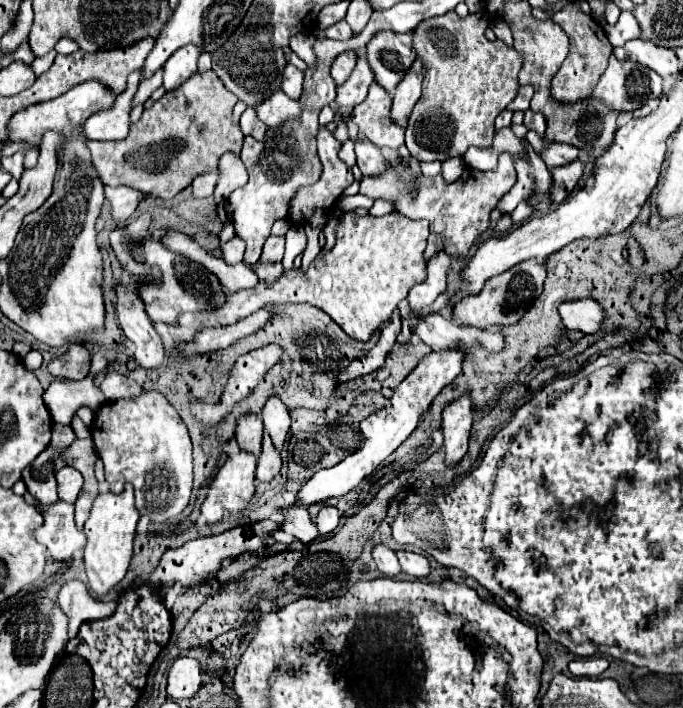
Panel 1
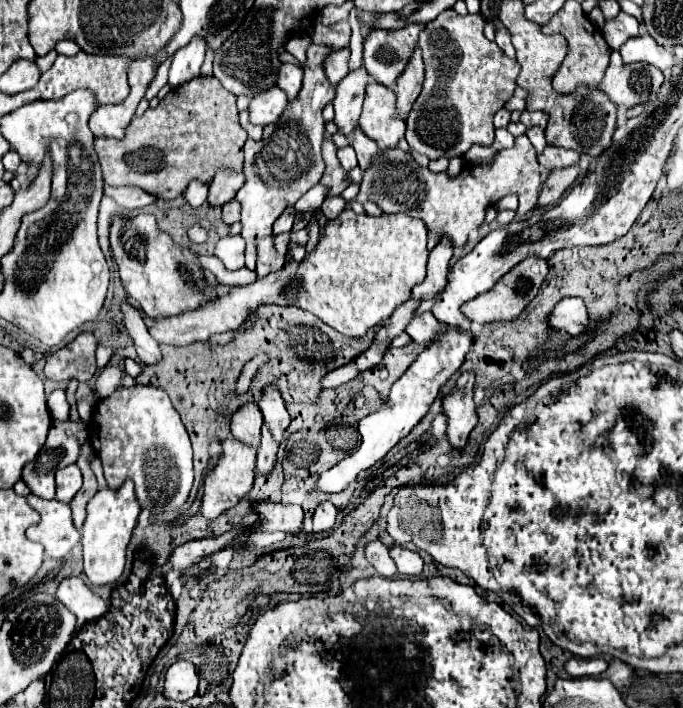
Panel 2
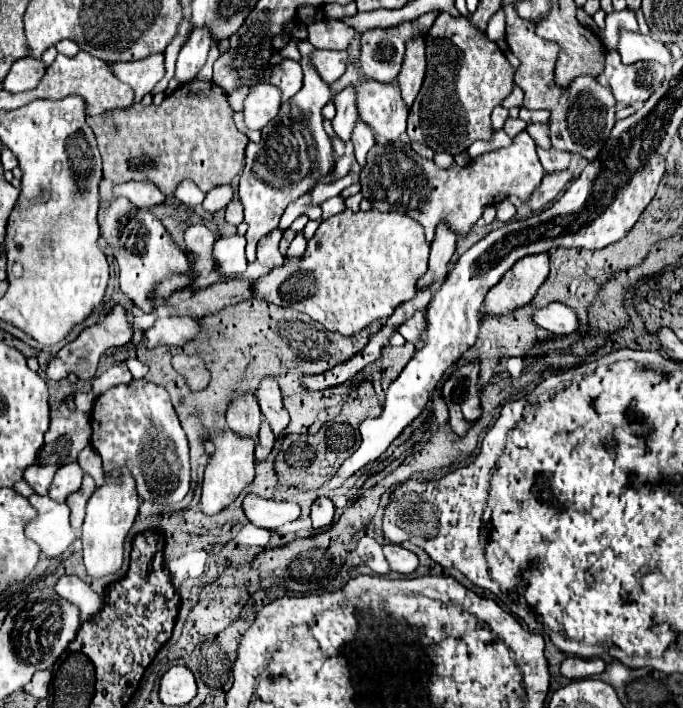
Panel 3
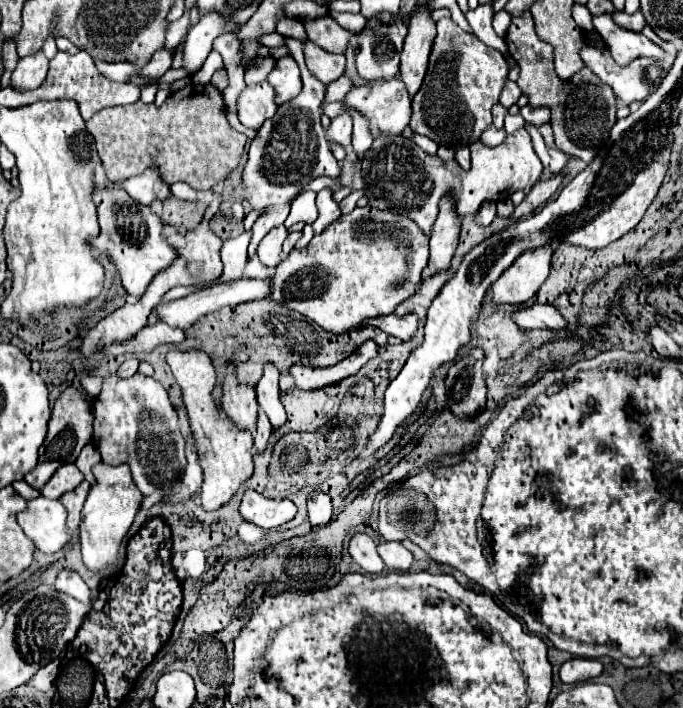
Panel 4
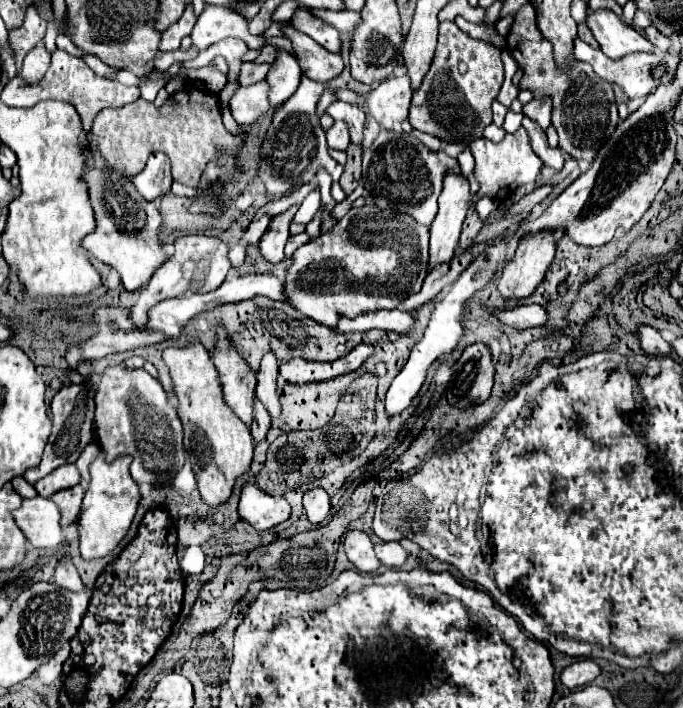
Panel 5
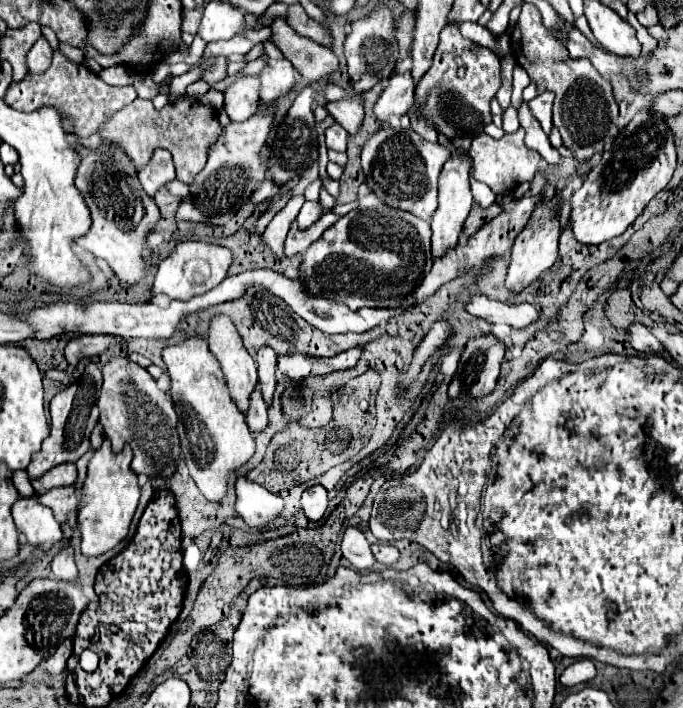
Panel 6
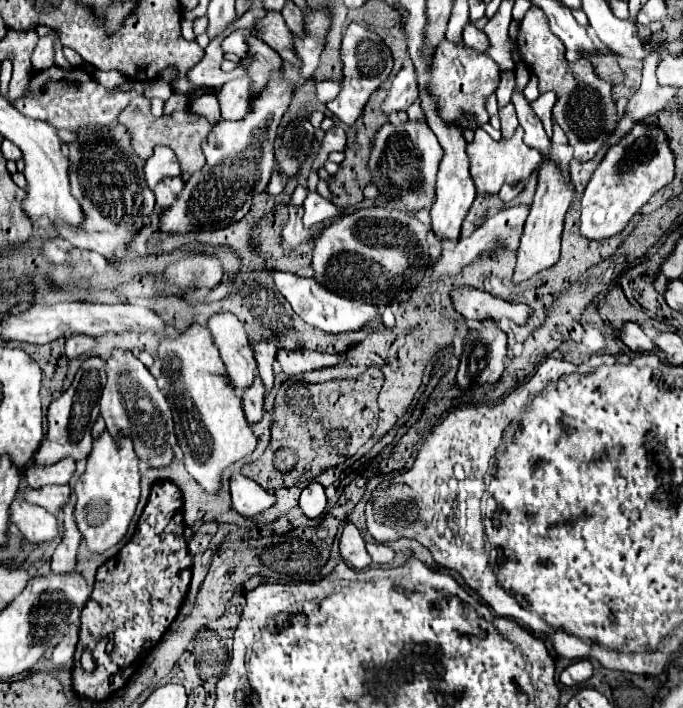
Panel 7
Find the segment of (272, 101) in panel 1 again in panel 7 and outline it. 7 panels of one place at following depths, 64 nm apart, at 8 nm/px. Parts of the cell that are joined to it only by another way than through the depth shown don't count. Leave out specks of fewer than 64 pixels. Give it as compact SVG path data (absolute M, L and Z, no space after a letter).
M234 78L226 82L220 92L218 92L218 102L220 102L220 112L224 120L242 120L250 112L250 102L252 102L252 88L248 78Z

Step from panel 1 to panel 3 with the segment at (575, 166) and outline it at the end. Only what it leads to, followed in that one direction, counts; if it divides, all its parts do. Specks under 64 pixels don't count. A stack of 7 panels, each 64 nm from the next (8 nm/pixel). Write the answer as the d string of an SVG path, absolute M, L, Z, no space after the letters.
M560 170L560 172L552 172L546 174L542 178L542 184L538 186L538 192L534 192L534 196L530 196L530 200L526 200L526 208L540 212L546 204L550 204L562 190L564 186L572 180L572 170Z

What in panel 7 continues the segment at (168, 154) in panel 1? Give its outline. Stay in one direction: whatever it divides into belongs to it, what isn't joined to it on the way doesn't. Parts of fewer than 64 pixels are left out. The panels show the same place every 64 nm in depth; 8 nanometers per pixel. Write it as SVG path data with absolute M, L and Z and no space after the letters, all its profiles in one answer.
M134 94L134 100L130 100L130 104L120 112L118 122L126 124L128 130L132 132L132 148L142 160L148 160L152 156L154 146L168 144L176 152L178 162L182 166L182 180L190 178L192 172L198 172L198 168L204 166L204 154L202 154L200 144L206 140L208 132L212 130L212 124L208 124L204 118L194 118L190 110L174 112L172 116L154 118L154 114L150 112L150 100Z

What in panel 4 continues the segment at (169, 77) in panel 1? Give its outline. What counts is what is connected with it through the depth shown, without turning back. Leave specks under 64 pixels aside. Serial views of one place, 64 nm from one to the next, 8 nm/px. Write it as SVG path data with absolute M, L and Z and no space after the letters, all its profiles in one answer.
M208 12L206 16L200 18L196 26L186 36L186 46L184 46L184 68L186 70L200 70L206 56L212 50L212 42L220 34L238 34L240 26L234 22L228 22L220 12Z

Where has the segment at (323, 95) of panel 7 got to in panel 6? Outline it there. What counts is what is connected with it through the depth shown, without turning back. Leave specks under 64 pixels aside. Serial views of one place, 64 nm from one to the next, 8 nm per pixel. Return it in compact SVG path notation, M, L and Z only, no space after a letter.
M328 82L326 86L324 86L324 98L326 98L326 102L332 102L332 100L340 100L340 98L344 98L344 90L338 86L338 84L332 84L332 82Z

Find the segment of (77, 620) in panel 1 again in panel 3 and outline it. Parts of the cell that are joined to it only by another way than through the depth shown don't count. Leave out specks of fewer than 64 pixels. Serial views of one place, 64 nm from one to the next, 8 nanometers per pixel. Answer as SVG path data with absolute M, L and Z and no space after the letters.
M62 576L56 582L54 590L58 592L58 596L70 600L72 604L76 604L80 608L82 622L92 618L100 610L100 606L102 606L100 596L84 580L80 580L78 576Z

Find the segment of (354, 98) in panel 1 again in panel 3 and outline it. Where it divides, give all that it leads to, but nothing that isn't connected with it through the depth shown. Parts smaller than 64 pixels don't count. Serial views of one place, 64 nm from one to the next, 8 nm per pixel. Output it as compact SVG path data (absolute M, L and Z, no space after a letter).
M346 88L338 96L334 96L334 104L336 104L336 116L332 120L332 128L334 128L336 136L342 142L348 144L352 128L354 128L354 124L358 120L358 108L356 108L354 88Z

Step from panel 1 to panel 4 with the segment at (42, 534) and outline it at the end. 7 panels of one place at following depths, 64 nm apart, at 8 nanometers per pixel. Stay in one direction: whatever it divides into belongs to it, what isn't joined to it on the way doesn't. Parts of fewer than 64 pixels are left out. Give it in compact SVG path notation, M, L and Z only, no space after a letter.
M38 496L18 514L18 524L44 554L58 552L70 538L66 534L66 508L58 500Z

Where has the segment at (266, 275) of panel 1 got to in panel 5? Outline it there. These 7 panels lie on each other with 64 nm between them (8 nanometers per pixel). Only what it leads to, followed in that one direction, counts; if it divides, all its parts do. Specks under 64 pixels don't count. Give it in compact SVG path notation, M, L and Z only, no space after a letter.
M294 204L286 212L274 216L268 230L260 238L260 252L268 262L278 264L284 260L284 244L290 236L290 224L292 224L292 218L298 208L300 208L300 204Z

